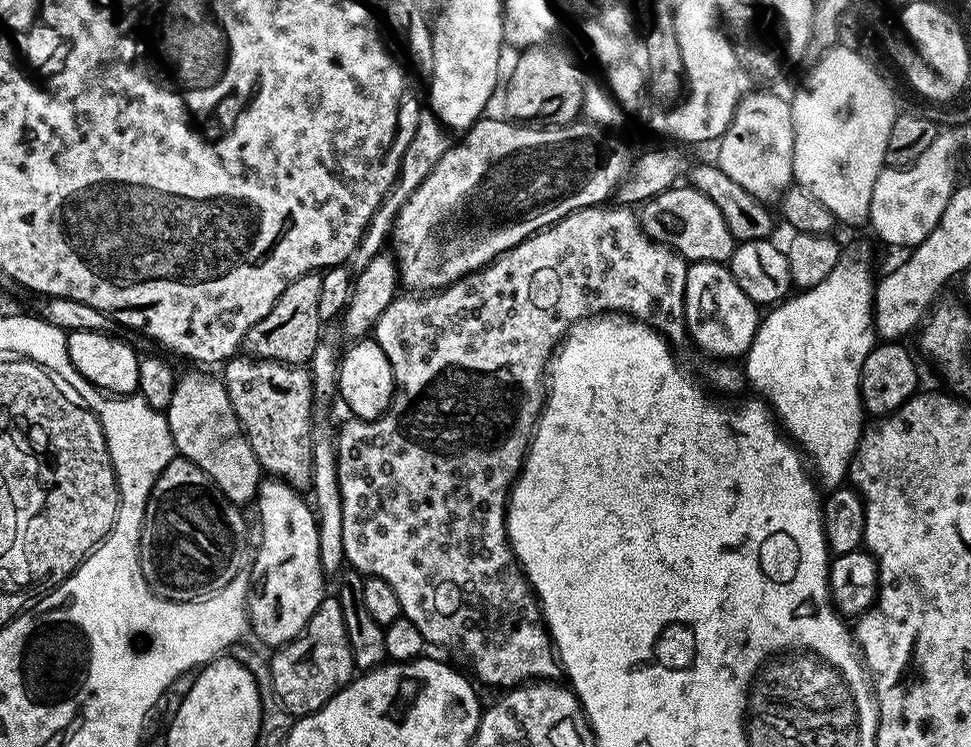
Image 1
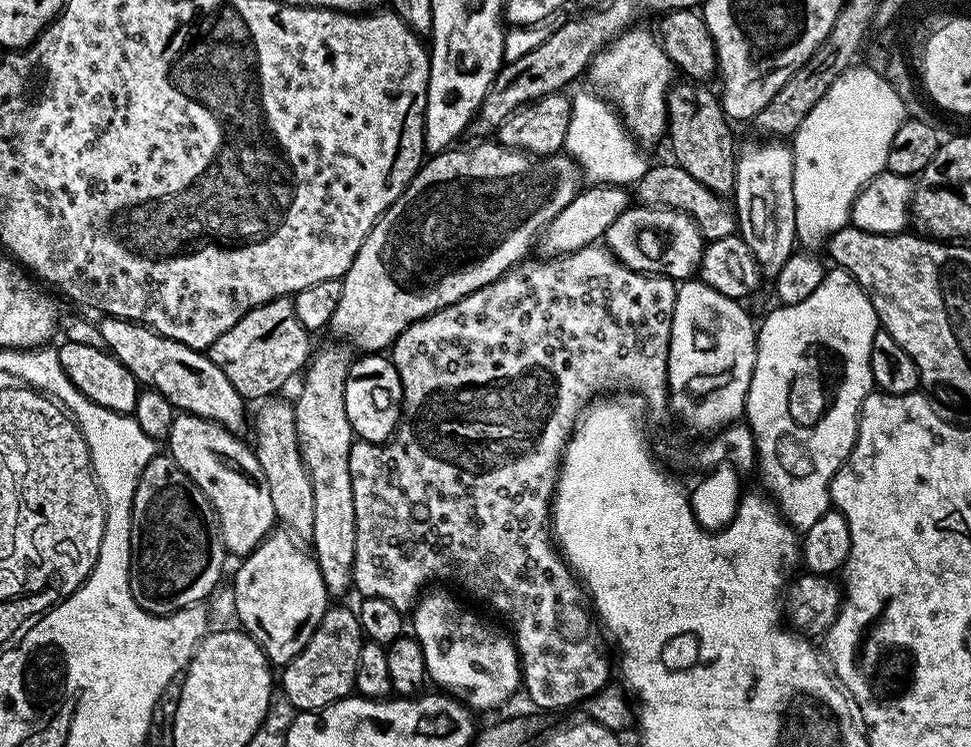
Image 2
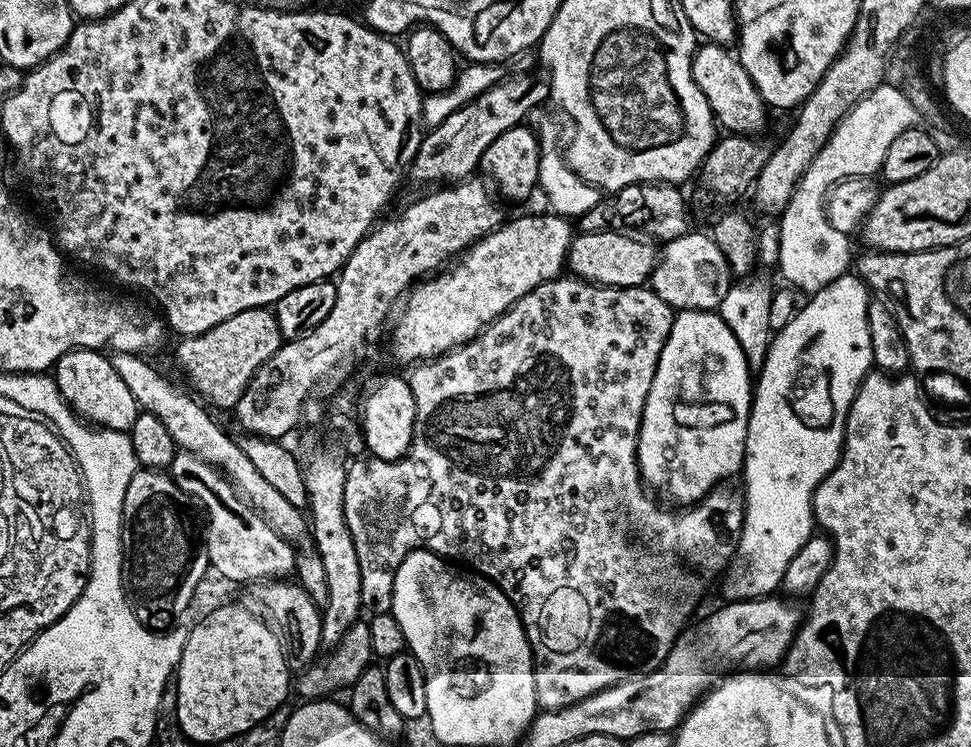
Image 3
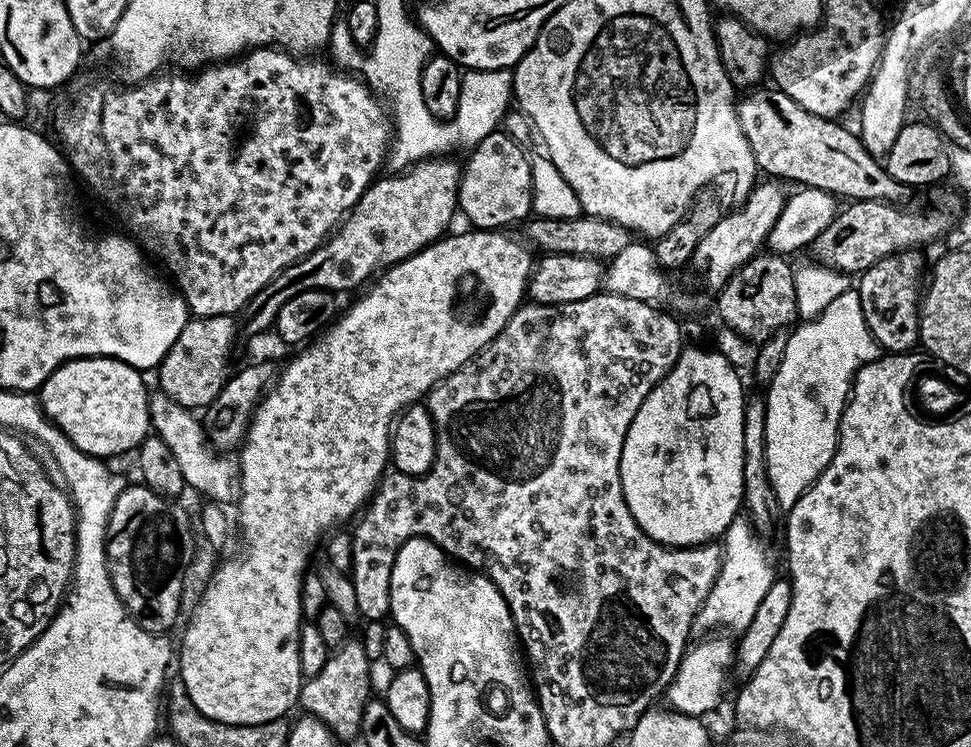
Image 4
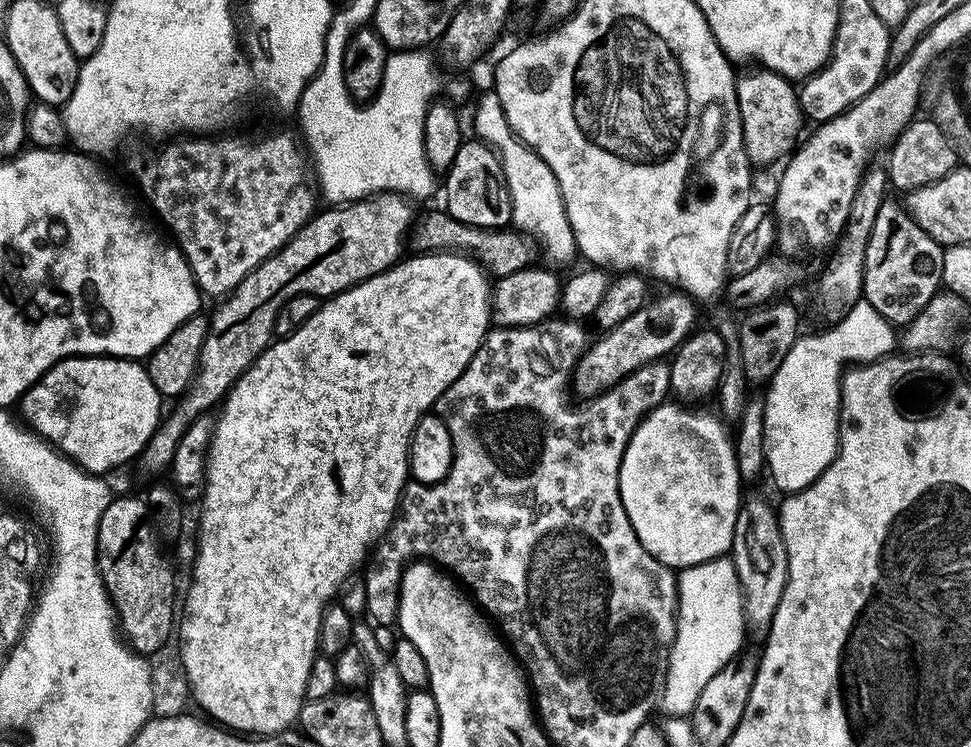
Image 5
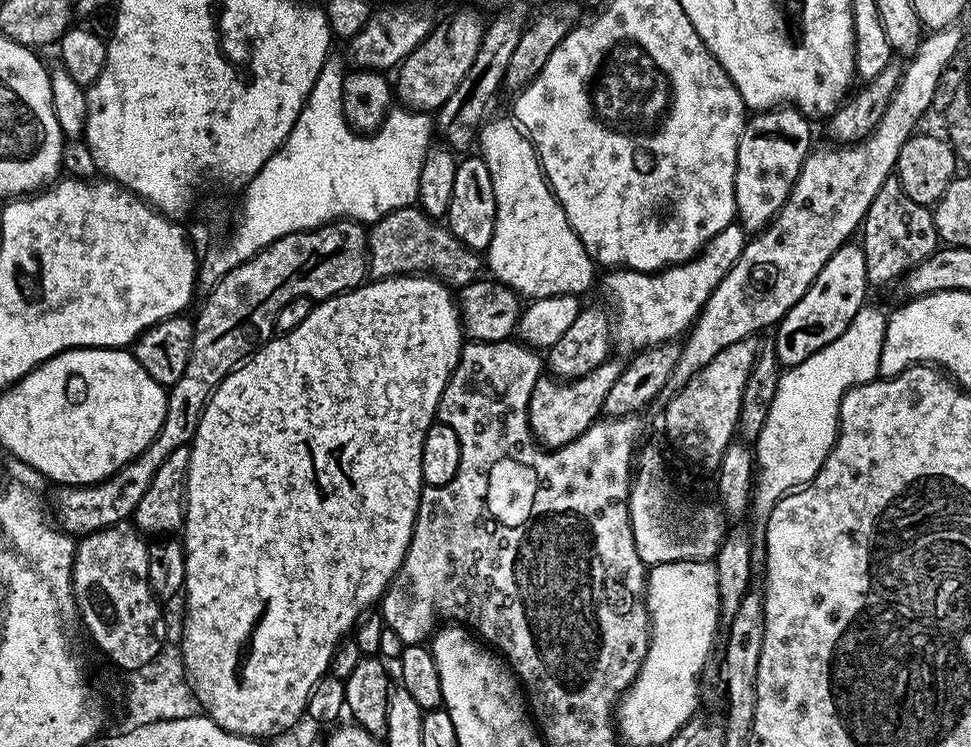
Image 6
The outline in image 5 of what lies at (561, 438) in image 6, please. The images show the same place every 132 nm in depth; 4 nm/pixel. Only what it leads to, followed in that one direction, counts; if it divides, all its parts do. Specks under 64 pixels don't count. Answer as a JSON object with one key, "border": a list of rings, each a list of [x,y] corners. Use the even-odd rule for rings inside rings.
{"border":[[[683,290],[668,292],[665,296],[649,299],[637,312],[630,314],[618,326],[607,329],[600,341],[589,343],[588,349],[580,356],[580,361],[572,371],[570,388],[577,397],[591,398],[613,388],[622,378],[646,364],[660,362],[675,353],[680,343],[687,340],[697,327],[697,301]]]}

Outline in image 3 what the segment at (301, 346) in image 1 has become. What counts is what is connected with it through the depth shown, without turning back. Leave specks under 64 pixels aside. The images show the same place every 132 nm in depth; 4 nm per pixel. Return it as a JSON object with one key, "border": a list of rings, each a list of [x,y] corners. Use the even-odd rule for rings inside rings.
{"border":[[[251,308],[242,310],[242,314],[234,314],[234,318],[226,318],[226,322],[218,322],[218,326],[202,334],[185,336],[179,343],[176,360],[185,378],[192,383],[191,391],[197,397],[205,396],[216,408],[232,410],[238,398],[242,398],[242,390],[246,390],[258,366],[280,349],[282,337],[275,311]]]}

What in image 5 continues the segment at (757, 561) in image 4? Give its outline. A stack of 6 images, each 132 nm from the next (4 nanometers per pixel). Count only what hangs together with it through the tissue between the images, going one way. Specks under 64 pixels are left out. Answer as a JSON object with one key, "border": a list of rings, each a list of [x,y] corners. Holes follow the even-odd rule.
{"border":[[[686,568],[679,573],[680,602],[676,614],[676,637],[674,646],[670,650],[668,659],[668,673],[664,679],[664,688],[658,694],[658,698],[652,700],[651,715],[657,719],[662,718],[686,718],[698,698],[702,694],[706,682],[730,662],[730,658],[740,655],[745,647],[744,636],[744,599],[740,593],[740,583],[735,578],[728,580],[696,580],[697,569]]]}

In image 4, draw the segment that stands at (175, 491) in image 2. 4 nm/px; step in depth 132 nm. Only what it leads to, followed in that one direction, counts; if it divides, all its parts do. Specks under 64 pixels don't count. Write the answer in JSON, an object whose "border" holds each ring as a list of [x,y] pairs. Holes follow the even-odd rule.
{"border":[[[143,483],[126,486],[122,494],[114,502],[114,510],[108,519],[108,573],[110,582],[124,604],[129,616],[153,634],[171,633],[176,619],[180,616],[180,595],[184,592],[184,584],[180,579],[184,576],[184,559],[192,548],[192,524],[188,521],[188,512],[175,499],[154,494],[154,490],[145,488]]]}

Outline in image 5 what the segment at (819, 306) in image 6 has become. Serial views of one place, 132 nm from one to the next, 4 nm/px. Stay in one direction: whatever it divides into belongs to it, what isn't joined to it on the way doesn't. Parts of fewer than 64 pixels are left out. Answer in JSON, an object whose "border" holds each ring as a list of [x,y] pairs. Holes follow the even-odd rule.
{"border":[[[871,165],[860,180],[858,192],[854,196],[853,202],[851,202],[847,226],[838,240],[841,253],[827,268],[818,284],[820,312],[828,319],[828,322],[843,319],[845,313],[862,298],[866,242],[869,240],[878,209],[886,199],[888,185],[887,169],[883,165]]]}

